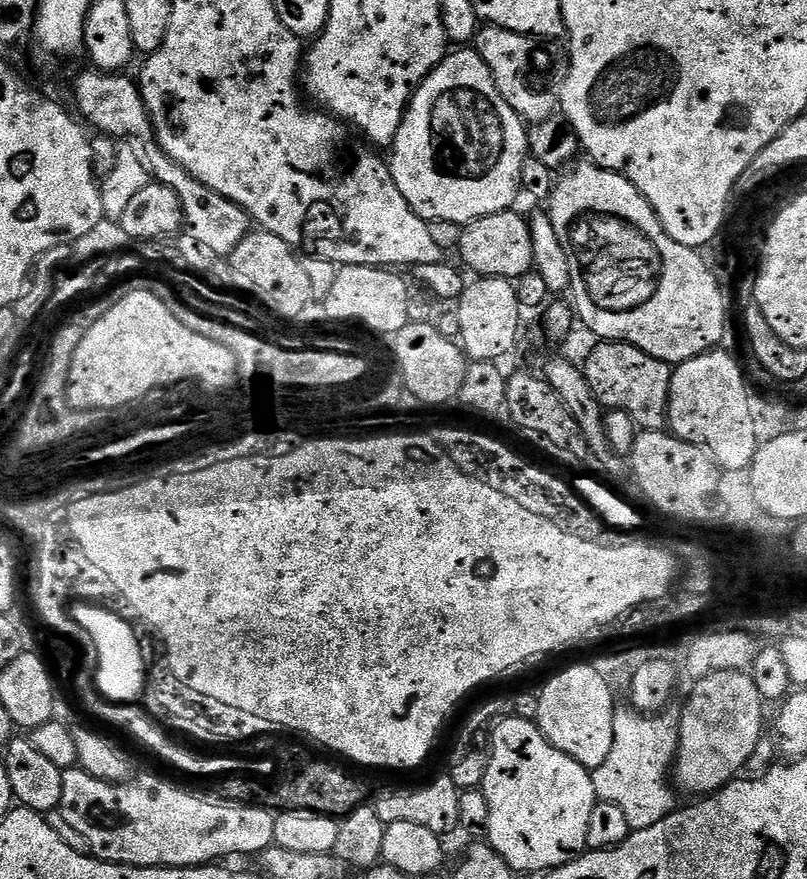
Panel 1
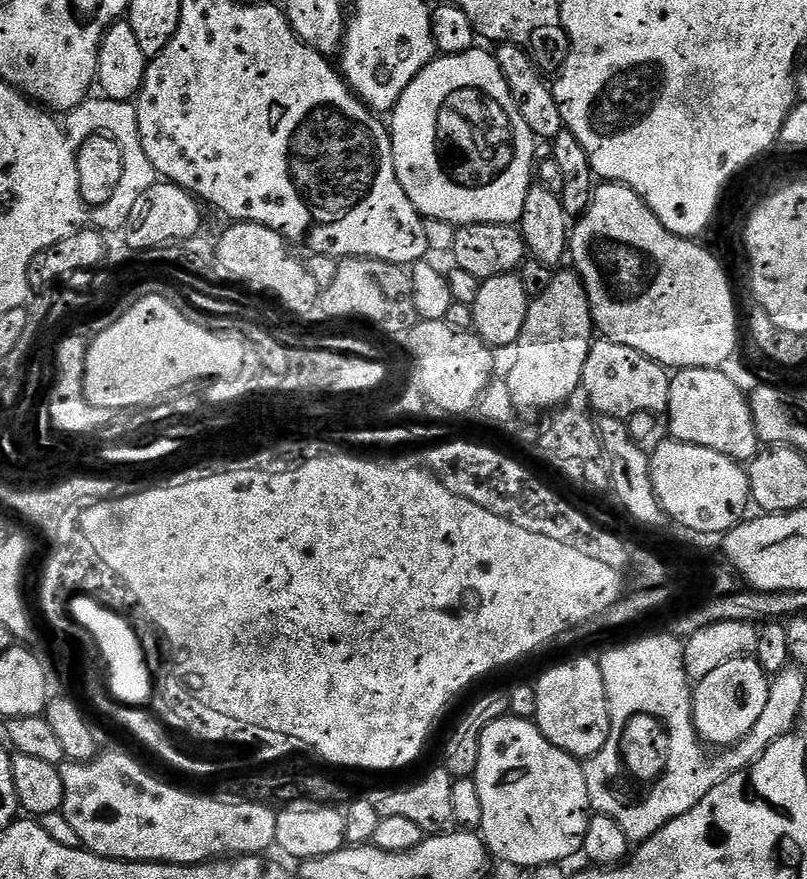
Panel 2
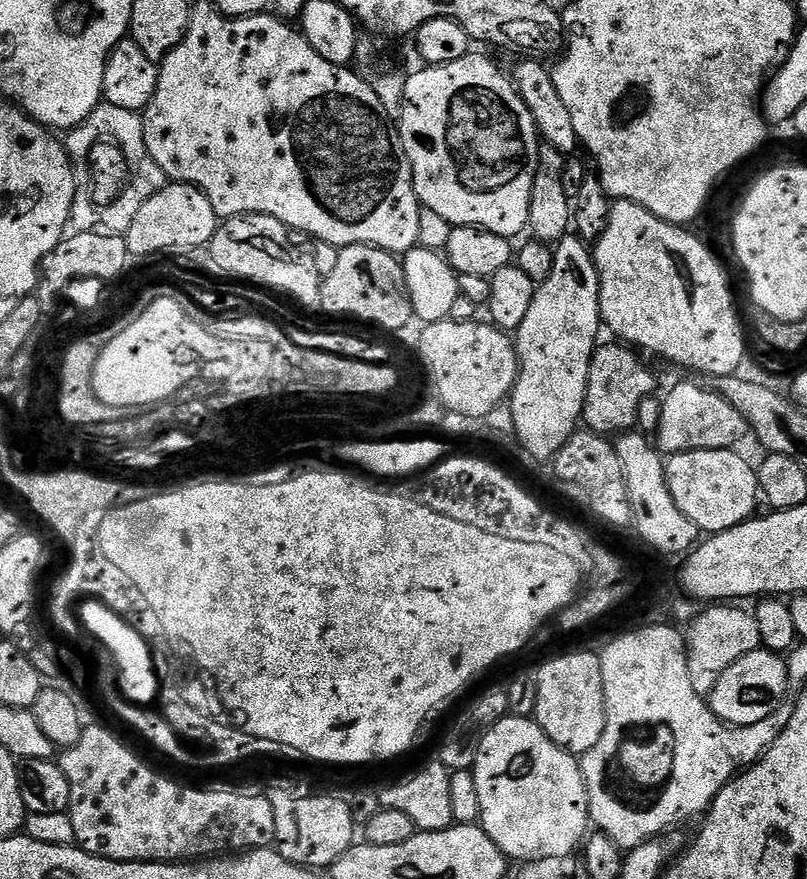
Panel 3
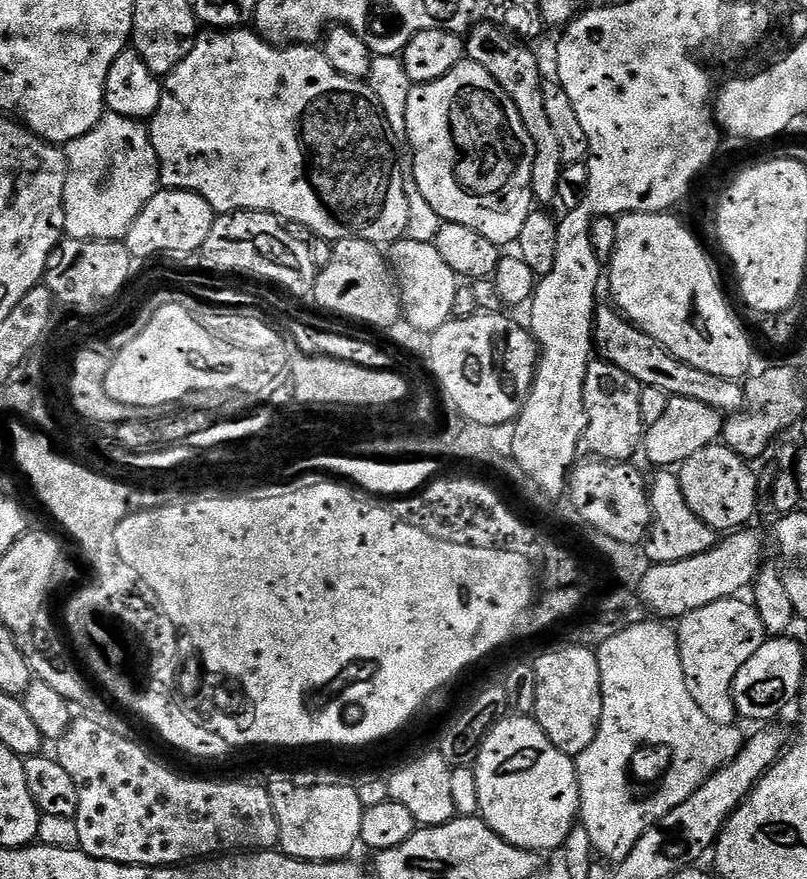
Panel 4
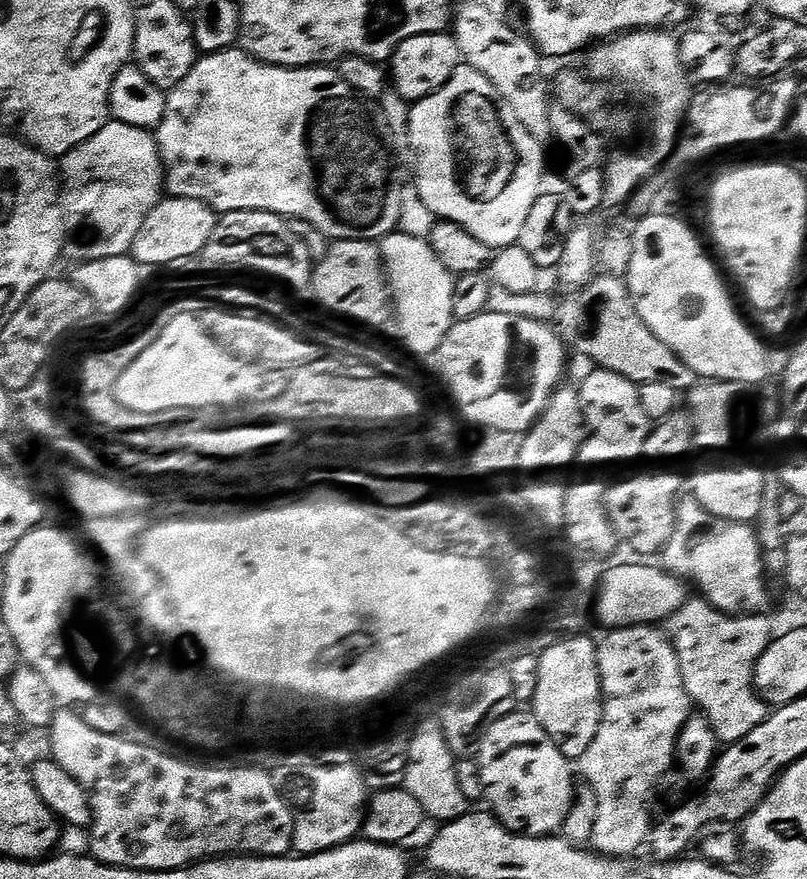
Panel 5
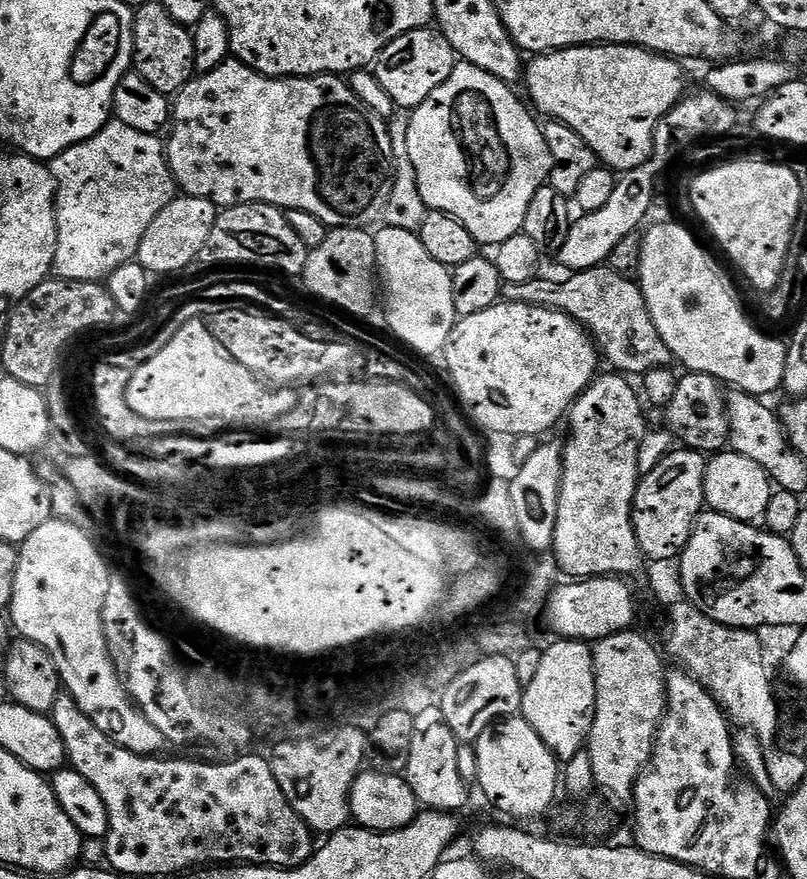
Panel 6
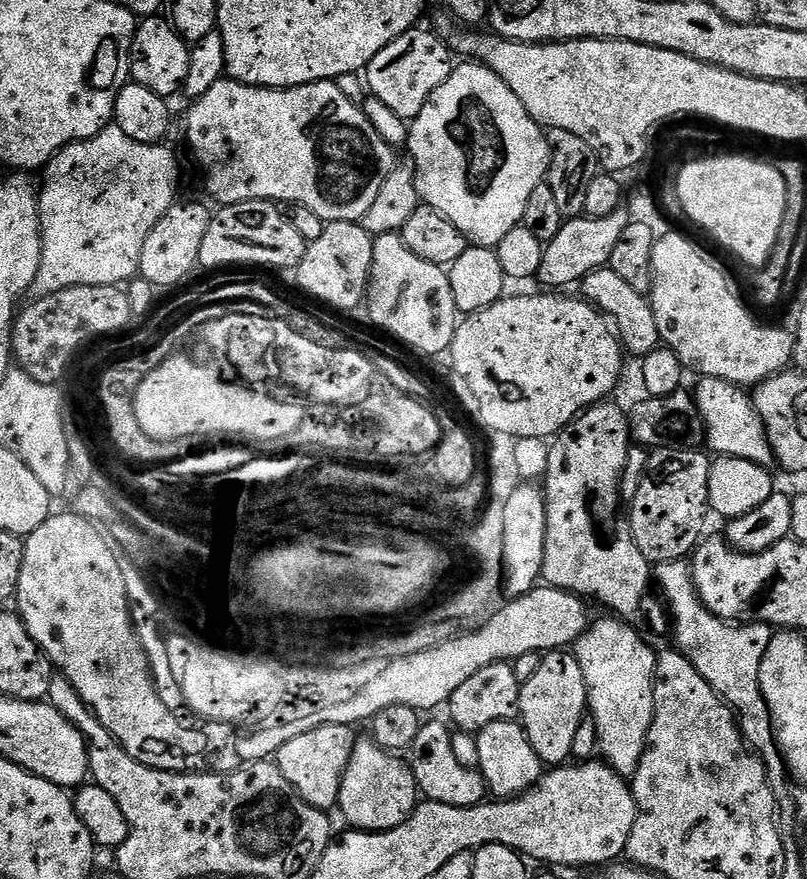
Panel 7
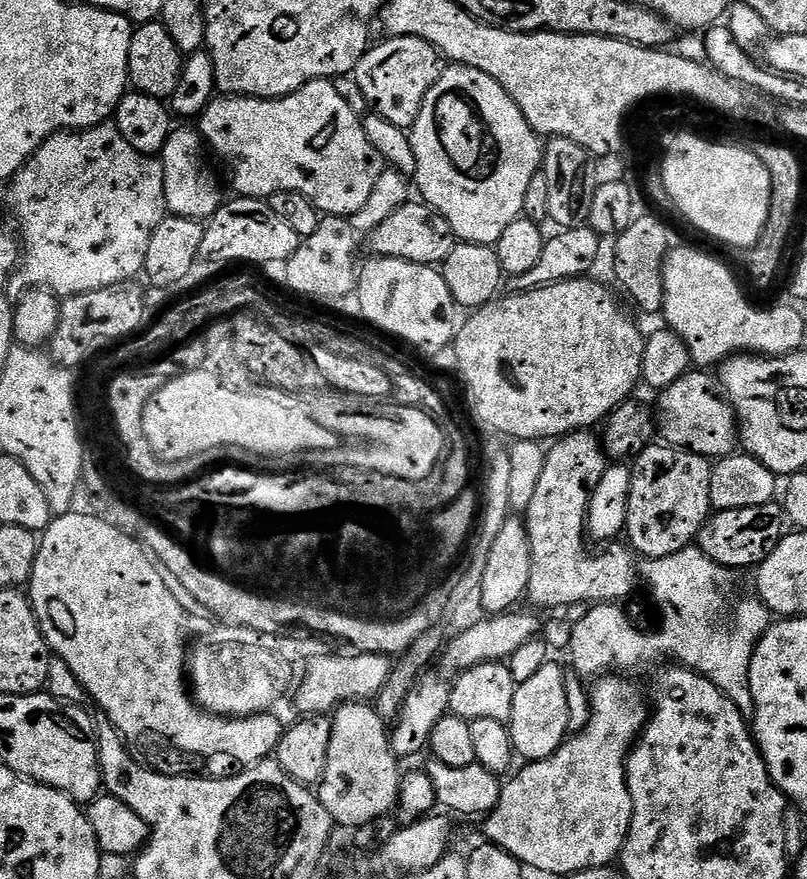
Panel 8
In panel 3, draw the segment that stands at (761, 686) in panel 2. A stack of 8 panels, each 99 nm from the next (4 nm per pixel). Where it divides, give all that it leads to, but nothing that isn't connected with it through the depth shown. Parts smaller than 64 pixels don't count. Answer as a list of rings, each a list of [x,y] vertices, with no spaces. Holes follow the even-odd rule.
[[[757,650],[734,662],[734,666],[718,678],[710,693],[710,707],[712,713],[725,724],[750,726],[754,722],[762,722],[762,718],[780,707],[787,688],[790,688],[790,681],[785,657],[771,651]]]

